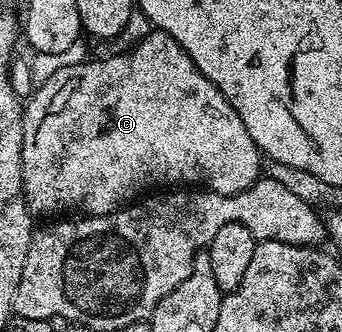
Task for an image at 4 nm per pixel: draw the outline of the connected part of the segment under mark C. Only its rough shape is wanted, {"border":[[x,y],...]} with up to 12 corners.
{"border":[[158,29],[24,106],[33,215],[249,190],[242,116]]}

